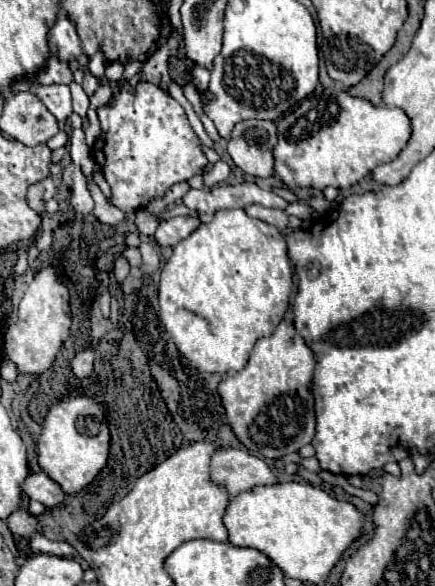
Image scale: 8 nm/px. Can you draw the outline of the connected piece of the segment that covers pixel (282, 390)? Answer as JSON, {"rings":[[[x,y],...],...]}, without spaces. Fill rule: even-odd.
{"rings":[[[281,322],[273,336],[257,340],[247,366],[239,372],[229,374],[221,382],[221,402],[225,404],[229,424],[241,444],[245,444],[253,454],[275,460],[279,456],[287,456],[297,452],[301,446],[309,444],[315,436],[315,398],[313,398],[313,372],[315,372],[315,354],[299,336],[293,324]]]}

